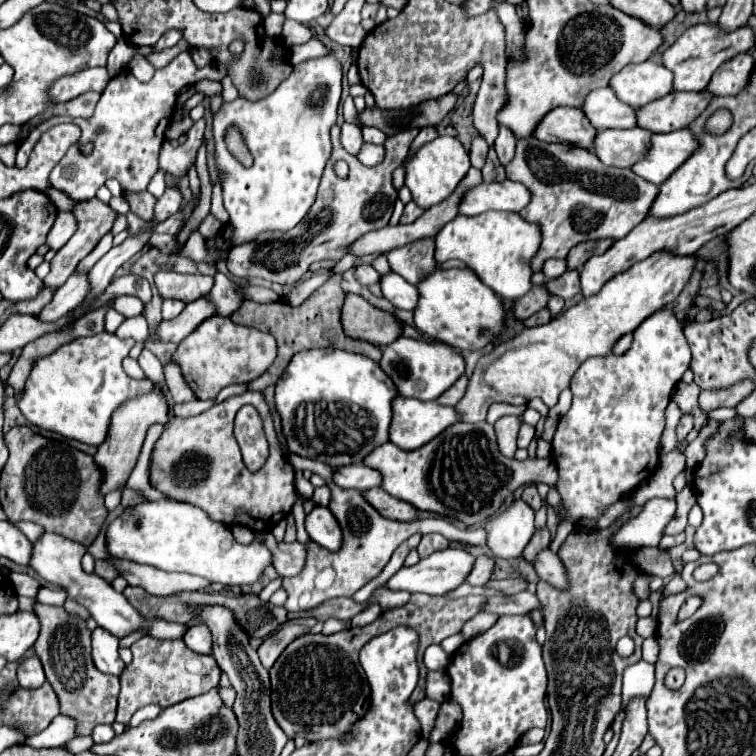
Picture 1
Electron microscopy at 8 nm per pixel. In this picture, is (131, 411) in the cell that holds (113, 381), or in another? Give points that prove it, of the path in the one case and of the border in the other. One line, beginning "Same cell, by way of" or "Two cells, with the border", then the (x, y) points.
Two cells, with the border (98, 447), (104, 443), (104, 440), (106, 440), (110, 433), (112, 416), (126, 402), (144, 397), (146, 394), (151, 394), (155, 391), (155, 383)

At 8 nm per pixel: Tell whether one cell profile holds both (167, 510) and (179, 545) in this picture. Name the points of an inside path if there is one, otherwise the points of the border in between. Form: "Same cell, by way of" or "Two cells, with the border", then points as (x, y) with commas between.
Same cell, by way of (171, 528)

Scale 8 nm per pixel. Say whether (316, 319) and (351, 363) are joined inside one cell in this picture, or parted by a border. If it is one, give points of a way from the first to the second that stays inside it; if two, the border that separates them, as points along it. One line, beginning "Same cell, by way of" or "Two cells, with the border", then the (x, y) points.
Two cells, with the border (287, 370), (290, 360), (296, 354), (313, 349), (345, 350), (354, 354), (363, 354), (374, 360), (374, 362), (379, 363)

